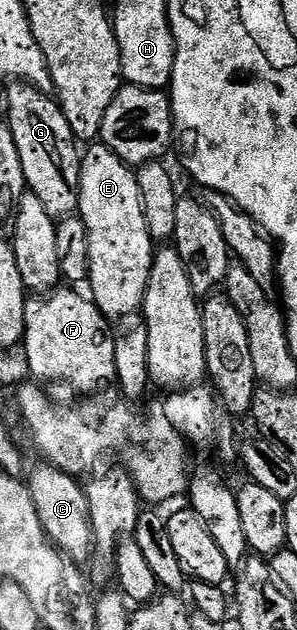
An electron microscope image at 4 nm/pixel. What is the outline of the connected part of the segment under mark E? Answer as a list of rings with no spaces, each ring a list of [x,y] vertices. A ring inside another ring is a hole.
[[[93,144],[84,151],[81,160],[81,205],[79,217],[85,222],[89,233],[91,264],[89,265],[88,289],[93,289],[91,300],[110,320],[128,320],[144,307],[147,280],[151,276],[151,264],[155,243],[143,216],[143,200],[139,192],[136,173],[111,148],[104,144]]]

